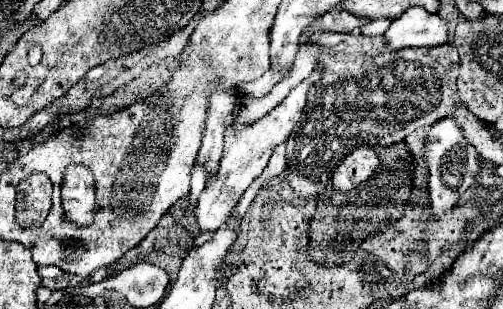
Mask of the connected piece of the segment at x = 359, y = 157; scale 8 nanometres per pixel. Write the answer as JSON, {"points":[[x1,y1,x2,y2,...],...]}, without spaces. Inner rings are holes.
{"points":[[356,147,332,173,332,185,340,193,348,193,364,185,374,175,378,165,380,161,374,147]]}

